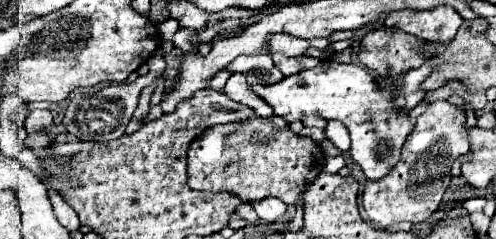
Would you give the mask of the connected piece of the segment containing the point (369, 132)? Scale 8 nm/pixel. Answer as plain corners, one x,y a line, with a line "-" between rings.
322,60
316,68
292,74
270,86
252,86
262,100
266,100
274,114
296,122
306,116
320,116
324,120
340,120
352,138
352,160
364,170
368,180
382,178
400,158
400,148
406,136
412,132
414,122
408,122
406,114
394,114
390,108
402,108
404,100
392,100
396,86
378,86
370,70
356,64
336,64

